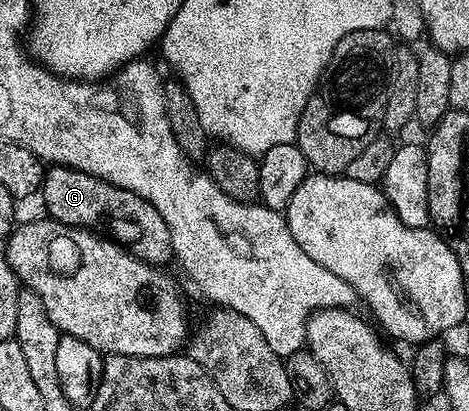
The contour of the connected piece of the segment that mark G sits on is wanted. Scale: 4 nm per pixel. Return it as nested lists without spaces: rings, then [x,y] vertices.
[[[51,165],[43,174],[42,197],[47,208],[46,216],[50,220],[72,225],[74,229],[92,231],[98,230],[98,225],[104,225],[114,240],[147,265],[163,267],[175,256],[173,239],[169,235],[169,227],[165,227],[165,219],[161,219],[153,203],[141,199],[141,195],[133,195],[133,191],[125,191],[68,165]]]

